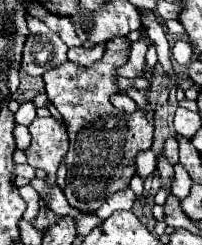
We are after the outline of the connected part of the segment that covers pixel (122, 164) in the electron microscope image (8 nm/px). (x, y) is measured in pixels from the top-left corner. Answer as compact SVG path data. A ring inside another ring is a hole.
M115 37L105 43L103 57L91 67L65 61L43 75L45 93L51 105L61 113L69 133L69 151L65 155L65 197L69 205L81 213L95 213L109 195L129 187L129 181L135 175L135 155L153 145L153 117L141 109L131 115L121 113L113 109L109 101L113 93L119 93L117 67L129 61L129 49L131 43L127 37ZM83 127L91 127L89 133L83 133Z

